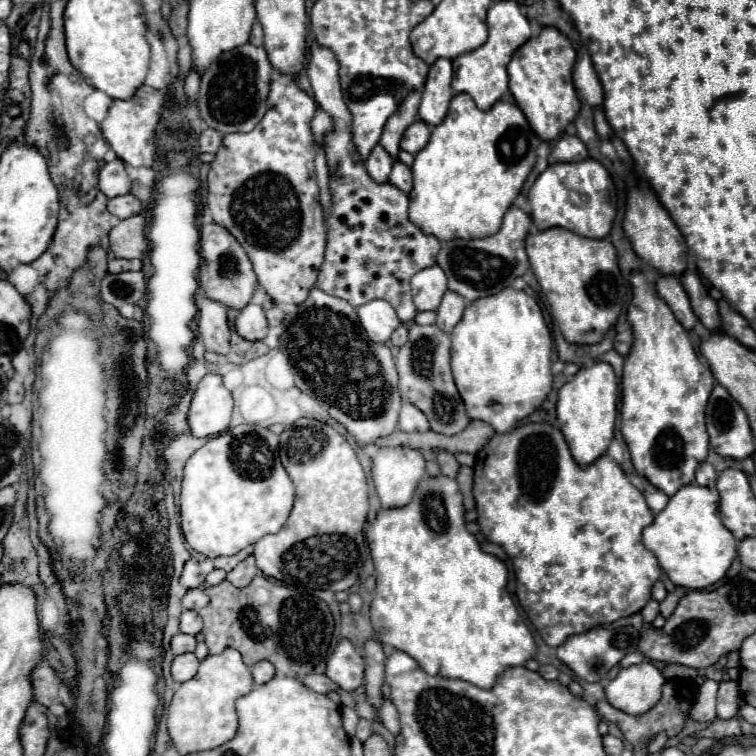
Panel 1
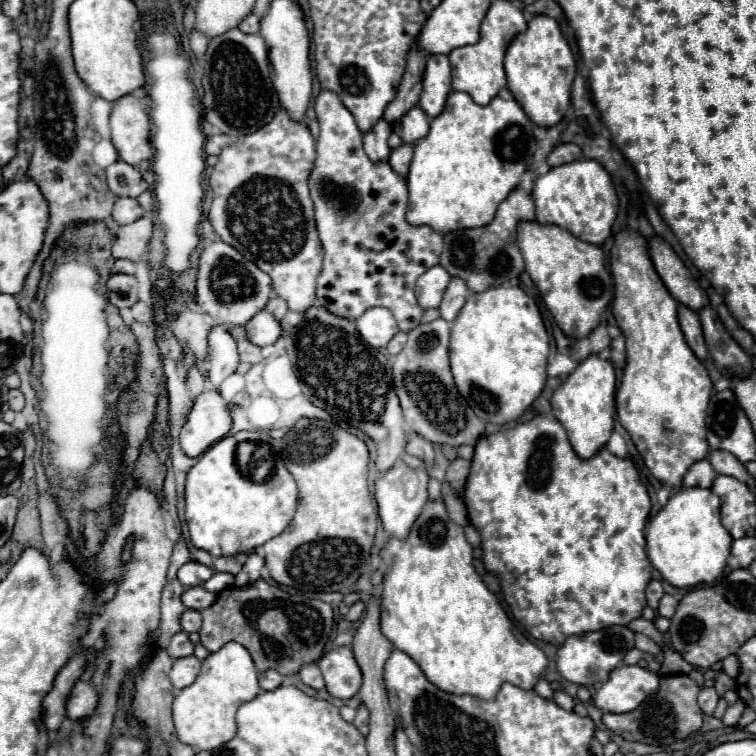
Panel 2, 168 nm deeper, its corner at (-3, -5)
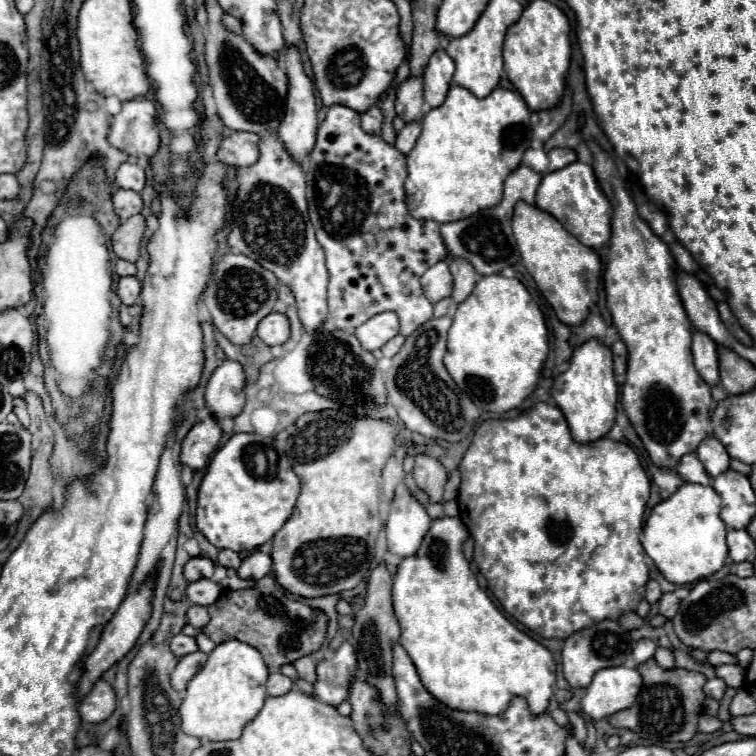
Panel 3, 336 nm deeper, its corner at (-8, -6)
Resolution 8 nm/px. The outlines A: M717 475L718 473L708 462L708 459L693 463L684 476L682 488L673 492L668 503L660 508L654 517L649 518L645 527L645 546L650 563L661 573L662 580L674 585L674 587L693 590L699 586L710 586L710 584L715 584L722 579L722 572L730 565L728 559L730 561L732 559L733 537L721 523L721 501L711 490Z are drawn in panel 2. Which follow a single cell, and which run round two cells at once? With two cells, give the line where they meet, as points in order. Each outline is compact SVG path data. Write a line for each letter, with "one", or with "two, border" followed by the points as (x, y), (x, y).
A: two, border (683, 486), (697, 486), (710, 488)

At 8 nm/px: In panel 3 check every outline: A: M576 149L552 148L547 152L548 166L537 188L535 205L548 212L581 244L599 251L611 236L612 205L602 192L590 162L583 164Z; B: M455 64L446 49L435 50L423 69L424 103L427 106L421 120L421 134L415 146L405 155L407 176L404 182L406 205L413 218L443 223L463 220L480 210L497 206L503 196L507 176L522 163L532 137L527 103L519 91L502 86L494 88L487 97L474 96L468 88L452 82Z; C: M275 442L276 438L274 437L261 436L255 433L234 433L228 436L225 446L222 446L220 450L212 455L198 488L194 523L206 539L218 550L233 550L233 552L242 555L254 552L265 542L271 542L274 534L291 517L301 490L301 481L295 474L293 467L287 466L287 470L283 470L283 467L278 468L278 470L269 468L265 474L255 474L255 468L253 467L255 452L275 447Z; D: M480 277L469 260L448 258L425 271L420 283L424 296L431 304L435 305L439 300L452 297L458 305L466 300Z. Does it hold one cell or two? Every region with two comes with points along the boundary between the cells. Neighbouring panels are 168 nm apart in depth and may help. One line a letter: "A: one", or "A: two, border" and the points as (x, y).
A: two, border (579, 158), (559, 169), (546, 173)
B: two, border (452, 82), (442, 102), (435, 107), (427, 108)
C: one
D: two, border (446, 261), (452, 275), (452, 296)

